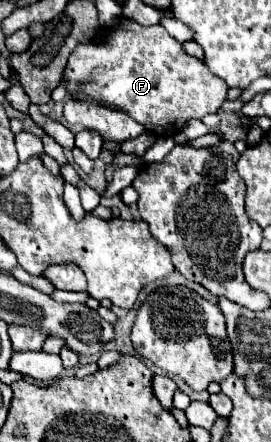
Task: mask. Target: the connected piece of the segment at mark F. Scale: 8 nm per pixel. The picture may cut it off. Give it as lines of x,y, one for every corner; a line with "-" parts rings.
125,17
120,21
119,26
106,31
104,36
108,38
104,42
95,39
80,43
71,53
64,71
68,93
84,89
90,97
106,105
116,105
158,137
168,137
168,133
174,137
186,121
202,119
220,109
228,93
224,81
202,61
186,55
182,43
162,25
142,27

